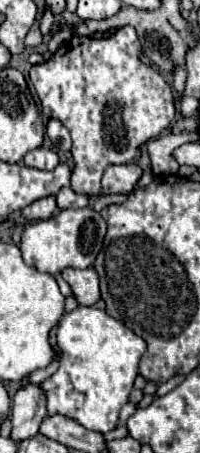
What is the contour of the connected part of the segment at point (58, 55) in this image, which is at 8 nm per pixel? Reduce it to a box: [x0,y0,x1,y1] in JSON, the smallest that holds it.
[30,27,174,197]

